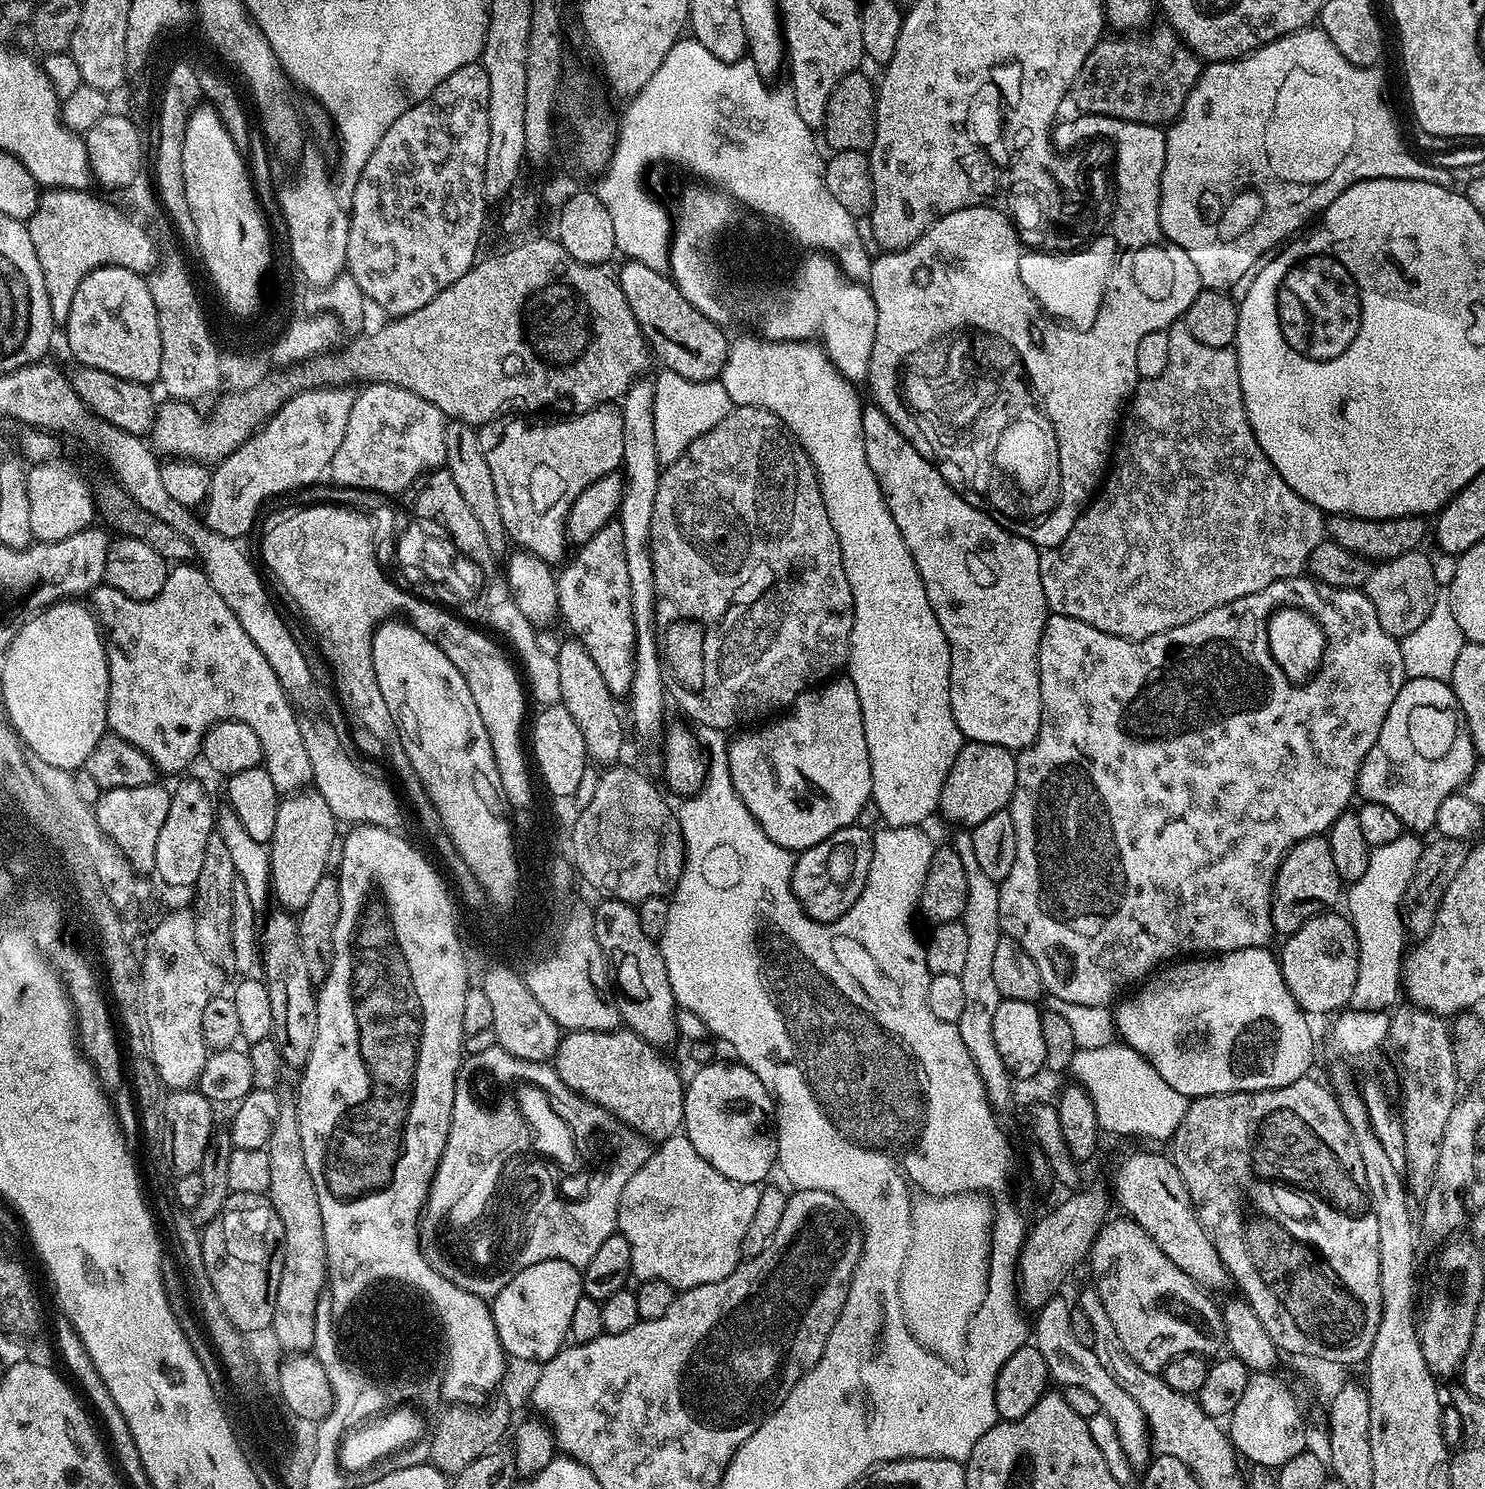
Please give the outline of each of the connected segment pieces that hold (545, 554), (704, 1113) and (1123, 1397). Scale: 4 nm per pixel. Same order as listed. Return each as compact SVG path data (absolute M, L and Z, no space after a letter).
M601 406L580 416L557 419L557 424L536 424L531 428L524 420L527 419L497 418L479 425L482 454L486 454L486 466L490 466L494 477L498 510L502 510L509 541L517 549L556 566L565 559L564 523L574 498L590 482L621 467L622 418L615 407Z
M708 1064L684 1089L683 1131L688 1140L718 1170L734 1182L759 1185L771 1174L777 1163L776 1137L774 1135L774 1101L772 1095L758 1082L745 1064Z
M1053 1298L1041 1306L1034 1316L1034 1343L1036 1348L1046 1358L1049 1377L1056 1380L1060 1386L1082 1386L1082 1390L1094 1394L1098 1398L1101 1409L1114 1422L1118 1430L1118 1442L1122 1442L1122 1456L1133 1464L1137 1470L1143 1469L1149 1463L1150 1433L1148 1423L1134 1398L1118 1386L1106 1365L1100 1361L1093 1348L1082 1346L1078 1338L1074 1338L1074 1326L1070 1322L1073 1305L1059 1304L1059 1299Z

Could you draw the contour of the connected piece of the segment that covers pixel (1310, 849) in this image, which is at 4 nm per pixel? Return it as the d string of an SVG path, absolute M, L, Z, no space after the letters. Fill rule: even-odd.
M1323 835L1307 836L1298 841L1280 863L1276 881L1272 884L1272 927L1277 933L1291 934L1307 922L1311 916L1331 909L1342 896L1342 881L1338 870L1334 870L1334 857Z

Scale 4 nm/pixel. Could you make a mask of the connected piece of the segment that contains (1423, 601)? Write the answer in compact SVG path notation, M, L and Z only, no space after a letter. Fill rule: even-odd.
M1417 550L1377 563L1362 591L1370 598L1382 630L1391 636L1403 638L1417 630L1426 621L1430 610L1434 610L1437 589L1435 566L1428 561L1424 550Z

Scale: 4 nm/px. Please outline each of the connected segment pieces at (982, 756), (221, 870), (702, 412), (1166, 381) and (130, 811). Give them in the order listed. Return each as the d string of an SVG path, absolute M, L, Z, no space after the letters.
M968 742L965 743L964 749L958 754L958 758L954 762L954 766L950 766L950 774L946 774L946 782L942 786L942 794L940 795L939 815L944 815L952 824L960 824L965 829L971 830L976 827L978 822L986 822L986 818L990 818L990 814L998 814L1005 811L1011 805L1012 795L1014 794L1014 786L1016 785L1016 756L1011 751L1002 746L994 746L986 742Z
M214 834L206 842L202 871L198 873L194 885L196 897L190 903L190 911L194 918L194 938L198 938L202 954L206 954L206 958L210 958L210 962L225 974L234 969L234 954L230 942L230 890L234 890L235 881L234 861L230 859L226 842L222 842L222 838Z
M667 370L661 373L661 376L655 377L654 380L654 446L658 450L661 465L667 466L673 464L679 456L683 456L684 451L698 437L718 426L718 422L726 418L726 414L732 411L734 405L730 394L726 394L723 386L681 380Z
M1182 322L1173 324L1171 328L1167 329L1167 333L1168 341L1170 342L1170 358L1166 358L1166 370L1162 370L1162 374L1158 374L1154 378L1150 378L1149 380L1141 379L1137 383L1136 391L1132 394L1132 399L1126 408L1126 415L1122 420L1122 431L1119 433L1118 443L1114 448L1114 463L1111 465L1110 471L1107 473L1098 495L1076 517L1074 530L1070 530L1070 534L1066 534L1064 541L1057 548L1045 548L1040 553L1040 581L1042 582L1042 590L1046 594L1046 602L1048 603L1049 609L1055 615L1078 618L1078 622L1086 622L1106 634L1117 636L1118 638L1126 638L1127 640L1145 640L1154 634L1162 634L1166 630L1170 630L1174 626L1182 626L1186 622L1190 622L1194 618L1198 618L1218 606L1229 604L1238 598L1246 598L1246 594L1254 594L1274 582L1288 580L1292 576L1301 575L1308 567L1310 554L1314 554L1314 550L1326 538L1325 513L1315 508L1310 502L1306 502L1306 498L1302 498L1294 490L1290 490L1290 486L1286 486L1282 474L1278 474L1278 470L1274 470L1270 458L1266 458L1262 446L1258 446L1258 442L1254 438L1254 430L1248 421L1246 406L1242 398L1242 382L1238 378L1238 358L1236 357L1235 351L1232 348L1215 348L1214 346L1206 346L1203 342L1198 342L1198 338L1194 338L1194 334L1190 334L1190 330Z
M155 783L133 788L109 788L94 805L98 826L116 843L128 861L128 867L137 874L153 871L158 834L162 830L162 822L166 822L166 810L170 810L172 793L167 787L160 787Z

